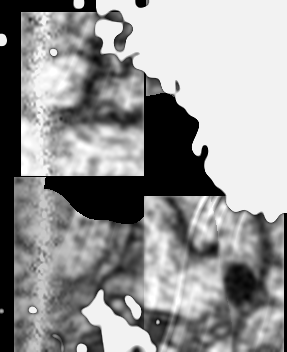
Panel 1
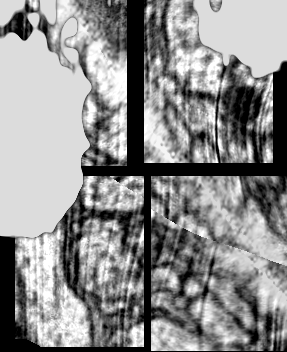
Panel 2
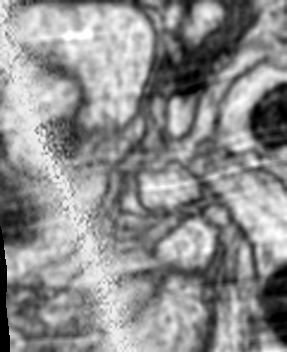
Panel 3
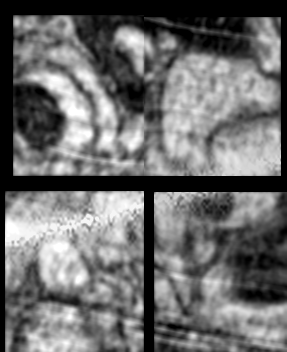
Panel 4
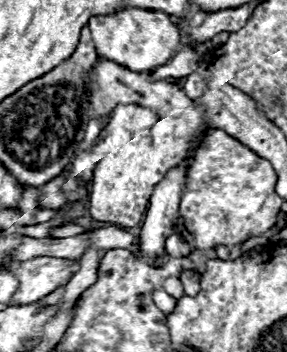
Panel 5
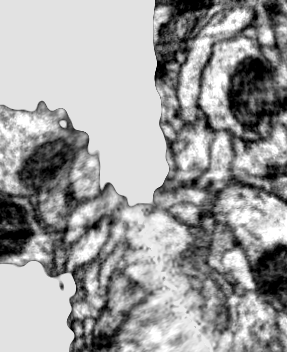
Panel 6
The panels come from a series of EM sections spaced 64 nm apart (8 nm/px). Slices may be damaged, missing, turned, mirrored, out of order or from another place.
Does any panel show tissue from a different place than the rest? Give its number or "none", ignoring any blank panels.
5

